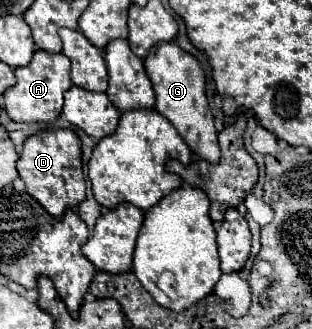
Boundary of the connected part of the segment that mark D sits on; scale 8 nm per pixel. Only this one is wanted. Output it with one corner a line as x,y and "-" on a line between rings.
70,128
40,130
26,138
18,160
18,174
26,182
26,192
36,198
52,216
78,206
86,198
86,180
80,160
80,138

